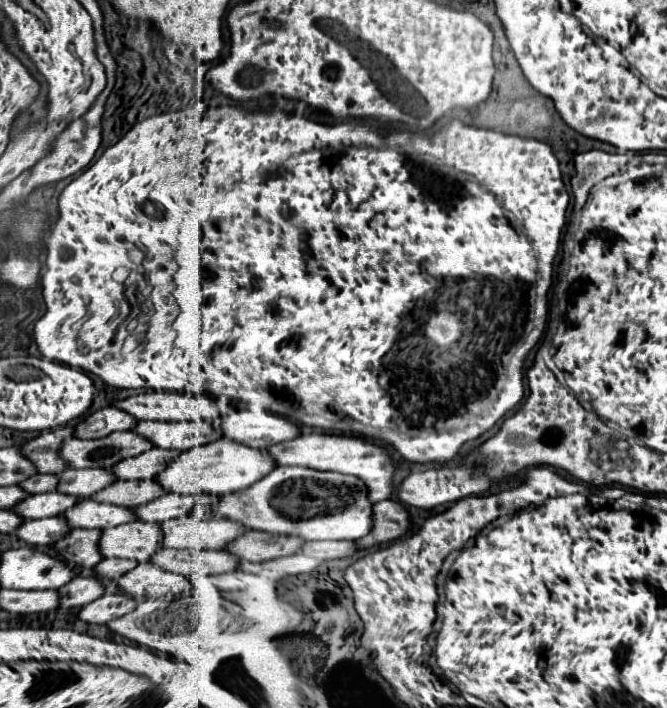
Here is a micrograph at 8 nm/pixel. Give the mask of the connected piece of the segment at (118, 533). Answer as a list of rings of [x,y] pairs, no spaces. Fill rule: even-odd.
[[[131,521],[129,525],[101,529],[99,551],[103,557],[123,557],[141,563],[149,561],[157,549],[161,549],[159,523]]]

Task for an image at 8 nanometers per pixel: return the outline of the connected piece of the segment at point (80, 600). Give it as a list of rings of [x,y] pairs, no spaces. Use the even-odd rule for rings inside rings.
[[[77,575],[73,577],[73,581],[69,581],[69,585],[63,585],[61,589],[57,589],[57,593],[61,599],[61,609],[71,609],[99,599],[105,593],[105,589],[95,577]]]

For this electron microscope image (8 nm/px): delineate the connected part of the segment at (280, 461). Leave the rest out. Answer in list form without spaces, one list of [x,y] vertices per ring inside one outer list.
[[[311,431],[311,433],[303,433],[303,435],[295,437],[293,441],[277,443],[277,445],[265,449],[265,453],[275,461],[277,467],[299,465],[299,467],[309,467],[309,469],[317,469],[317,471],[333,471],[333,473],[353,475],[353,477],[365,481],[365,487],[369,491],[369,501],[373,501],[373,503],[389,499],[389,495],[391,495],[393,461],[383,447],[373,445],[363,437]]]

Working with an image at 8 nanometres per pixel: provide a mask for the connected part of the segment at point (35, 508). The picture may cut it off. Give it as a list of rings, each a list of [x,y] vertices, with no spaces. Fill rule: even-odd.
[[[37,493],[29,495],[29,501],[21,501],[17,509],[11,509],[13,513],[21,513],[25,519],[41,519],[41,517],[55,517],[57,513],[63,513],[71,505],[75,505],[79,499],[69,497],[63,493]]]

